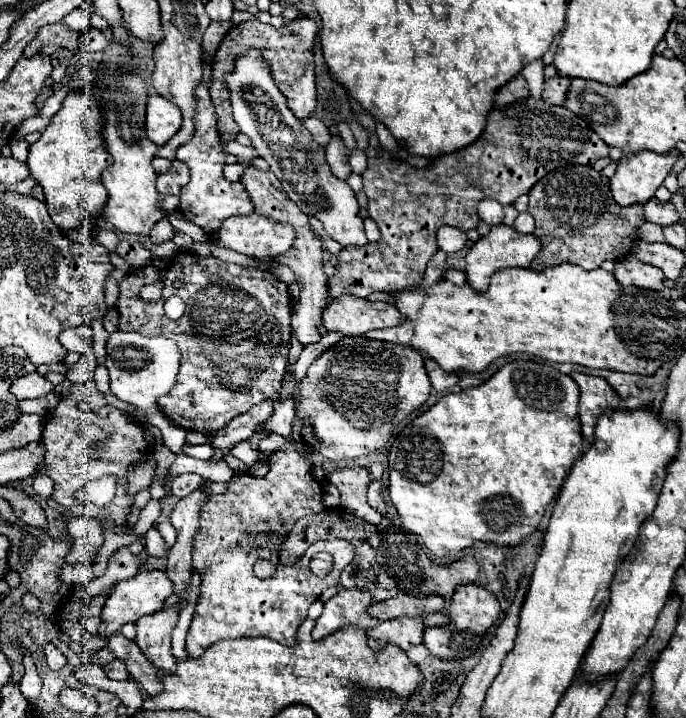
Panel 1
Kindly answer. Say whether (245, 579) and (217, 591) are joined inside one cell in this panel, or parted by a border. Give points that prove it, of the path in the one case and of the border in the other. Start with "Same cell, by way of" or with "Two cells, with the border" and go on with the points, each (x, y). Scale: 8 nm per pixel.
Same cell, by way of (219, 580)

